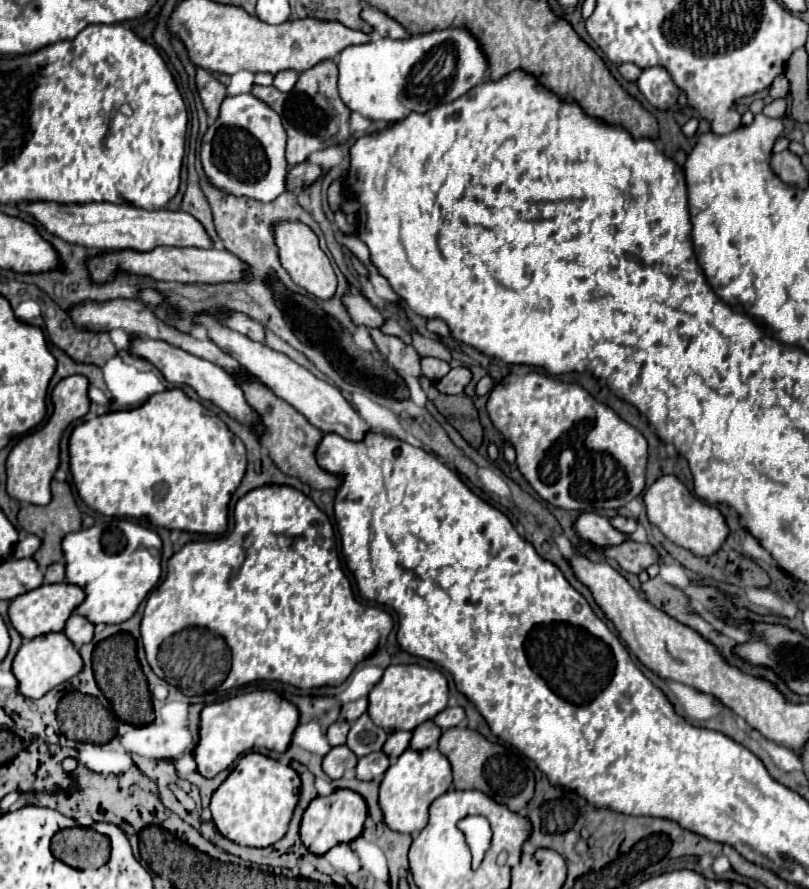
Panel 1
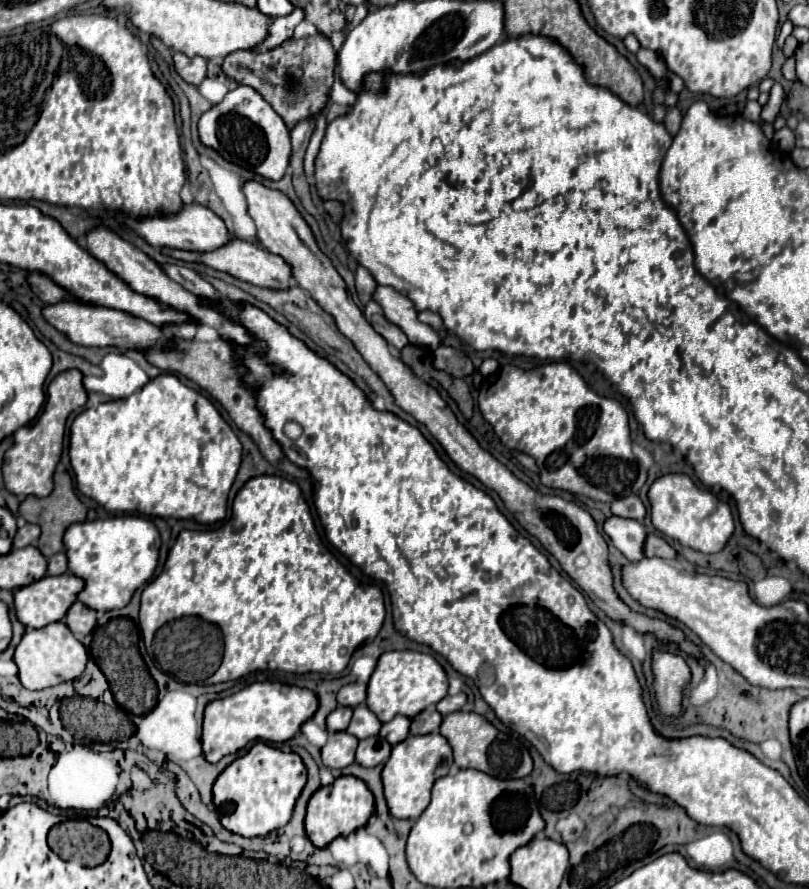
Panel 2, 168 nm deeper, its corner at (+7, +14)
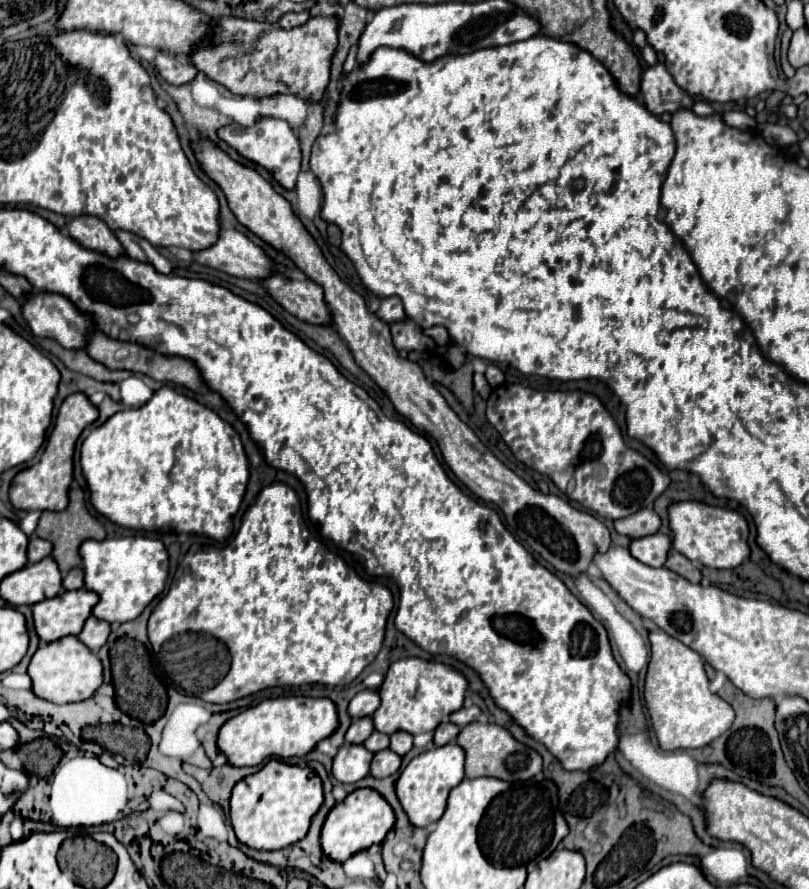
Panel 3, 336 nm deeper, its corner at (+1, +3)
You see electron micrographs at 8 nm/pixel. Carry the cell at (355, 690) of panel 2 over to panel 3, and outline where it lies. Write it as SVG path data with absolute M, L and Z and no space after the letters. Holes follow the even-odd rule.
M362 690L358 692L348 706L348 714L356 720L356 718L364 718L364 716L372 716L380 706L380 696L376 690Z

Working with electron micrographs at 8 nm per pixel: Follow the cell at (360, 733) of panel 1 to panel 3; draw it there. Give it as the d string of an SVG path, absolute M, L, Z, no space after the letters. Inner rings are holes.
M374 732L374 734L366 740L364 746L366 746L370 752L380 752L380 750L386 750L388 744L390 744L390 738L388 738L386 734L382 734L382 732Z

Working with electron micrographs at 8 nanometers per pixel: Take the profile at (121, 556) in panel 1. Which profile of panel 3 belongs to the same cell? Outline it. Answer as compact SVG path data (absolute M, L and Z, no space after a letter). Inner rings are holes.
M128 536L128 538L106 538L106 540L86 540L80 546L80 556L84 560L84 584L86 590L92 590L100 596L100 602L94 606L94 616L106 622L130 622L142 614L142 610L162 594L168 578L168 552L160 540L144 538L144 536Z

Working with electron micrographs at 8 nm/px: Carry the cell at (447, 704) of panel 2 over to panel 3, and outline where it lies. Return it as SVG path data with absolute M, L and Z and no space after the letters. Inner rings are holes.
M470 706L470 708L462 708L462 710L454 712L454 714L450 716L450 722L458 724L460 728L464 728L466 724L478 720L478 716L480 716L480 708L478 708L478 706Z

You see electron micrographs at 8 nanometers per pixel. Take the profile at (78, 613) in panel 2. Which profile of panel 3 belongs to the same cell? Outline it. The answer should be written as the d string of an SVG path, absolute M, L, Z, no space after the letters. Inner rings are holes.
M90 616L90 620L86 620L82 632L78 634L80 642L84 642L90 650L102 648L106 644L110 636L110 624L104 620L98 620L96 616Z

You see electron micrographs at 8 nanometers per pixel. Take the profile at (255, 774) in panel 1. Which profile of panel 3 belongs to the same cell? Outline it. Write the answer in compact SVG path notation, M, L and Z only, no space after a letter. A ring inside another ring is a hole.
M270 760L260 772L246 776L234 786L230 820L236 838L254 850L282 850L308 834L312 816L324 802L322 780L312 768L298 768Z

